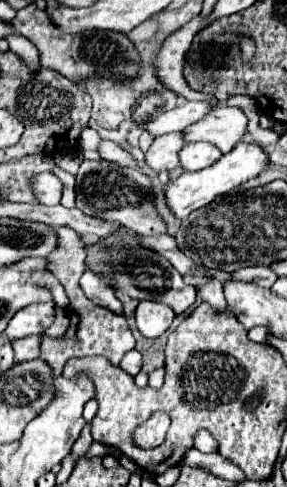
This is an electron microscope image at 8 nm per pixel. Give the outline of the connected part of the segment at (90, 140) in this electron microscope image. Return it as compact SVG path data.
M90 128L84 129L79 138L79 149L85 159L100 160L98 145L100 143L98 133Z

